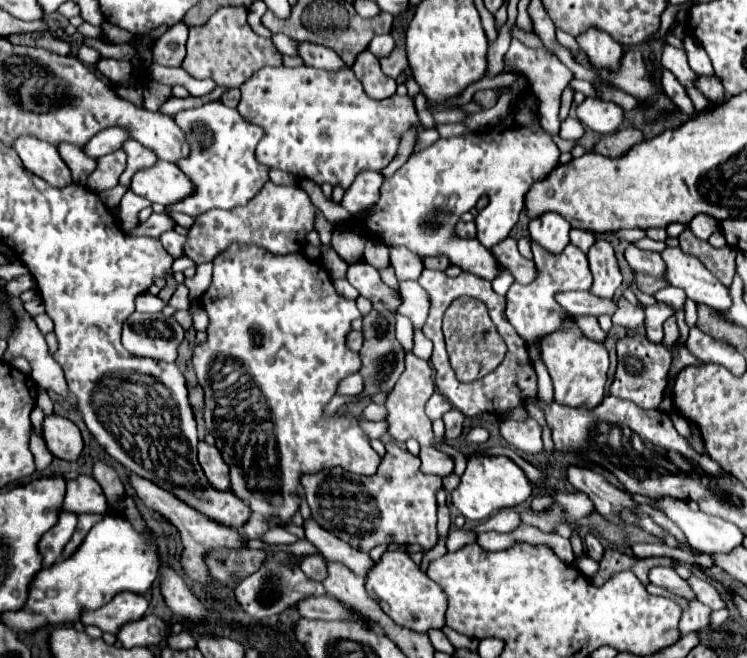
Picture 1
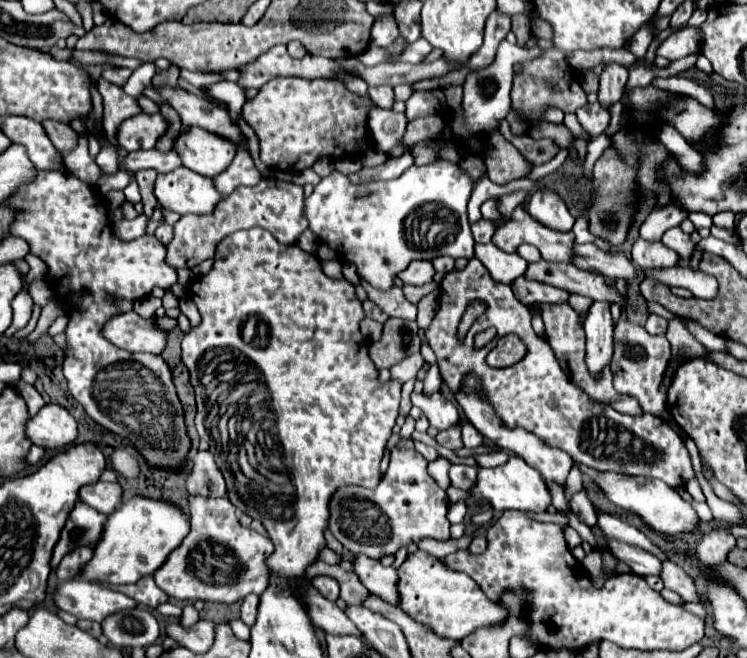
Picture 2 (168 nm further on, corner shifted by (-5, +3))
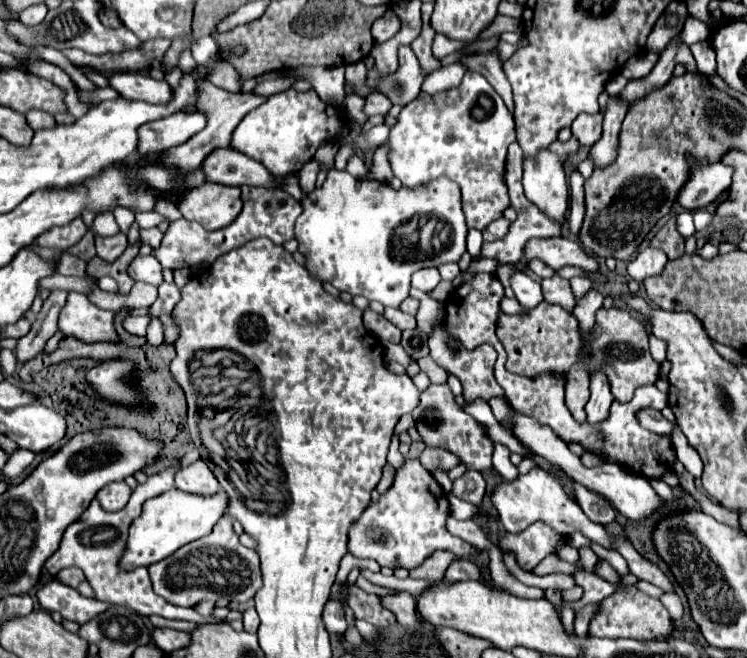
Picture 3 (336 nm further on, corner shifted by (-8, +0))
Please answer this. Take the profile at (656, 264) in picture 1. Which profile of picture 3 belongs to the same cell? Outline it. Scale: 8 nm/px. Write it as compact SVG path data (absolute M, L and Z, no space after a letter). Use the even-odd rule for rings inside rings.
M647 246L645 250L641 250L629 264L627 264L627 272L631 278L643 282L645 278L649 276L657 276L665 264L669 262L667 254L659 248L653 248L653 246Z

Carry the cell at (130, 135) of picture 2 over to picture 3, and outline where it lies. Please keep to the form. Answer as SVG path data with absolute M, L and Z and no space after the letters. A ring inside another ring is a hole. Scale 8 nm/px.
M179 112L155 122L147 122L137 130L139 134L137 154L149 156L149 154L165 152L173 146L183 144L185 140L189 140L193 134L201 132L203 128L205 128L203 112L193 112L193 114Z

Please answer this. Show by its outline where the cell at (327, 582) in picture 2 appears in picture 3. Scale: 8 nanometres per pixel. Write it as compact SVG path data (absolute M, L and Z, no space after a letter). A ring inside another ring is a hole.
M331 598L325 608L323 608L323 622L329 634L343 634L347 628L347 620L345 620L345 610L341 600Z

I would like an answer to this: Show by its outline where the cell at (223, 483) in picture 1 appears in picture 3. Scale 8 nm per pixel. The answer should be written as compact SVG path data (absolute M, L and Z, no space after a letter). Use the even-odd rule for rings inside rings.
M197 460L197 462L181 468L175 474L175 486L183 492L203 494L203 496L211 496L221 490L213 470L203 460Z

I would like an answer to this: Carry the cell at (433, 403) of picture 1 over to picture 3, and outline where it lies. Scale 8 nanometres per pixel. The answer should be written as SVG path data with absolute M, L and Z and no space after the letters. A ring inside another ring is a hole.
M431 384L425 392L421 392L421 402L419 406L411 412L415 418L415 426L423 438L423 442L427 446L443 446L447 450L451 450L453 454L457 454L461 458L461 462L467 464L467 470L491 470L491 454L493 454L493 444L491 440L481 434L479 424L461 410L461 406L453 400L453 392L449 390L447 384L435 386Z

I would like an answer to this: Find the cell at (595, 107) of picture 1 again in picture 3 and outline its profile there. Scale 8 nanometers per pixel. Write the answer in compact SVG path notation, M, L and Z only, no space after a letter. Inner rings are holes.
M581 114L573 120L573 136L579 138L579 142L583 146L593 146L599 138L601 138L601 122L603 122L603 114Z

